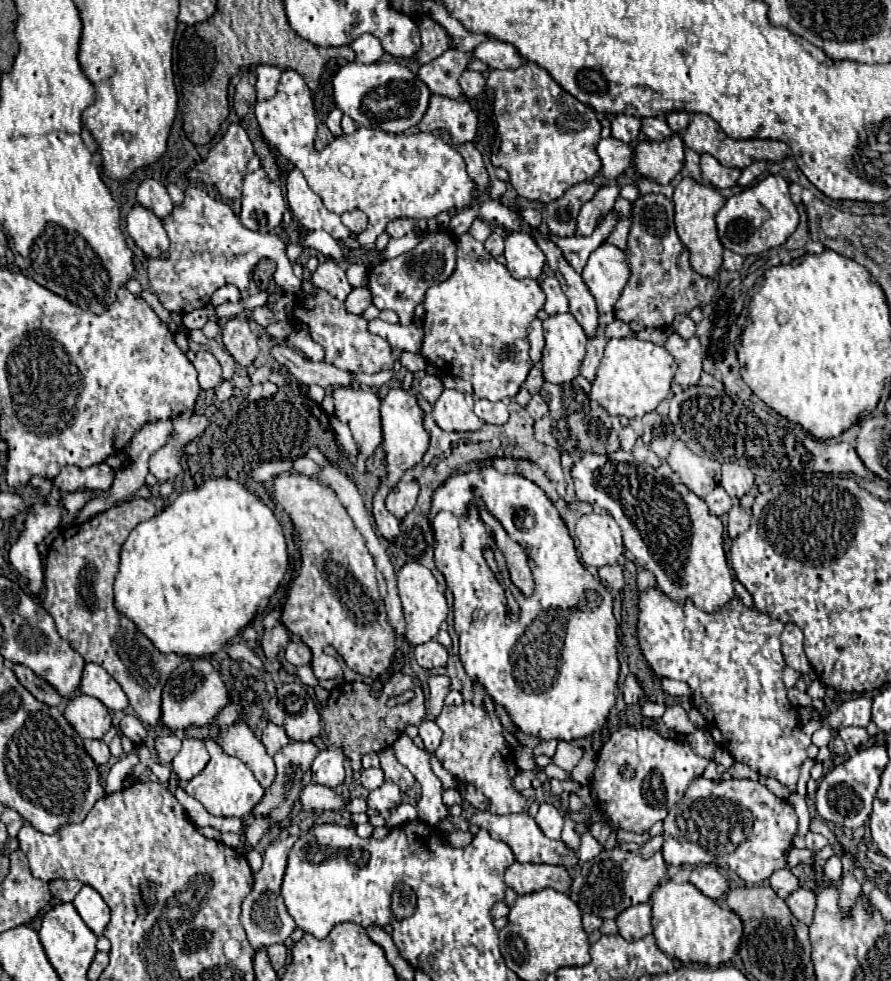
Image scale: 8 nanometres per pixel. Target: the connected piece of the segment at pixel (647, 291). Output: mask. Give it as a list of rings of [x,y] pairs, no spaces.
[[[662,193],[658,195],[642,195],[632,203],[632,227],[628,235],[628,245],[624,249],[628,263],[630,263],[630,279],[616,303],[614,315],[616,319],[624,323],[640,323],[642,327],[668,327],[672,325],[674,317],[680,313],[690,313],[694,307],[704,307],[714,295],[714,285],[698,275],[690,263],[688,263],[688,251],[684,249],[676,227],[674,227],[674,203],[664,197]]]

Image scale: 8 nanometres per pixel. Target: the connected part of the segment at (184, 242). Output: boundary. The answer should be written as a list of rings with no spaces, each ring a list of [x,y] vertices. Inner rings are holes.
[[[190,185],[184,195],[184,203],[174,207],[174,211],[162,219],[162,225],[170,237],[170,257],[148,259],[150,285],[168,311],[184,315],[198,307],[206,307],[212,293],[228,283],[244,291],[248,287],[248,275],[252,267],[262,257],[276,261],[276,285],[282,291],[300,291],[302,281],[298,277],[288,277],[288,241],[284,237],[246,229],[232,209],[226,203],[212,199],[204,187]]]

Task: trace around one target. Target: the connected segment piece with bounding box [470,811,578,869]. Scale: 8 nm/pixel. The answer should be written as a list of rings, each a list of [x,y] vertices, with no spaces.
[[[474,811],[474,815],[470,817],[470,823],[486,829],[494,839],[508,843],[518,863],[546,863],[546,865],[560,865],[566,869],[574,869],[578,865],[576,853],[572,849],[568,849],[560,839],[548,839],[528,813],[494,815],[490,811]]]

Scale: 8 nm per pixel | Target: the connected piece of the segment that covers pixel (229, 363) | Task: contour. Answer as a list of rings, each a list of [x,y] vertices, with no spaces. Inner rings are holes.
[[[210,339],[206,345],[214,353],[214,357],[220,361],[220,365],[222,365],[222,377],[224,379],[232,379],[232,373],[234,373],[234,367],[236,367],[234,357],[218,341],[214,341],[214,339]]]

